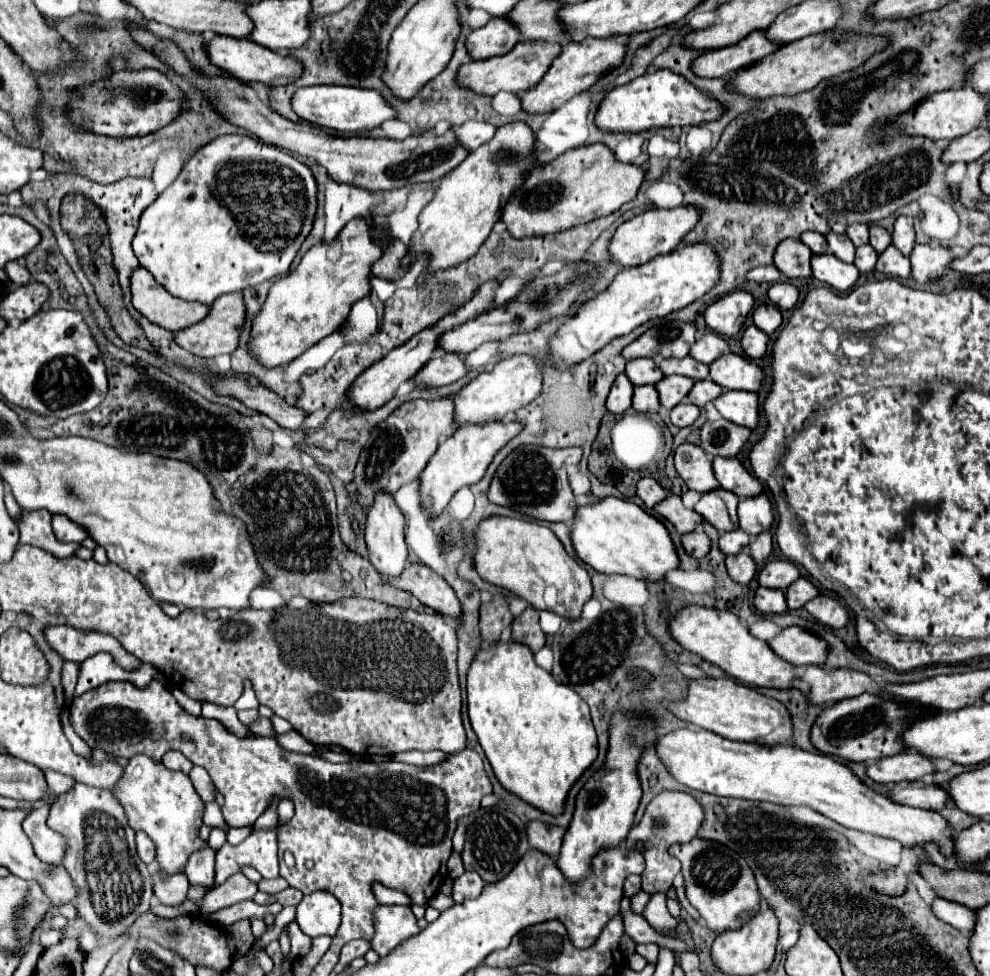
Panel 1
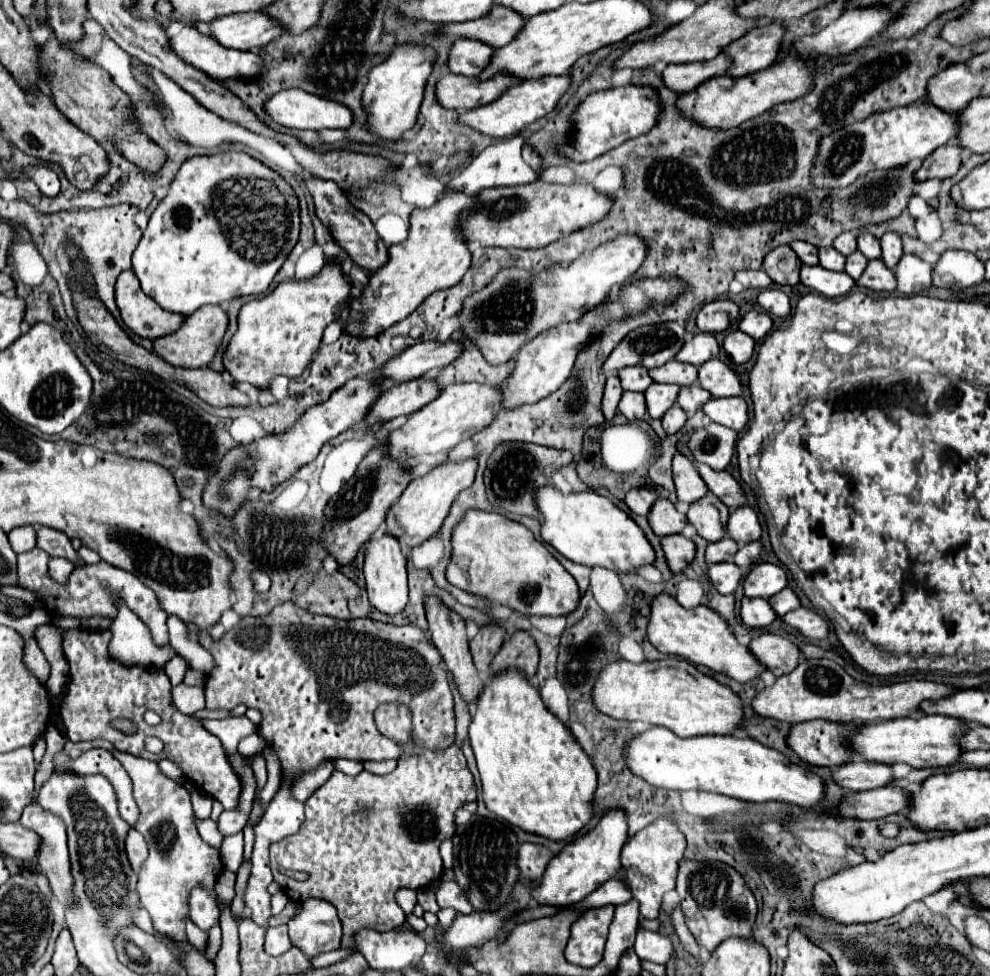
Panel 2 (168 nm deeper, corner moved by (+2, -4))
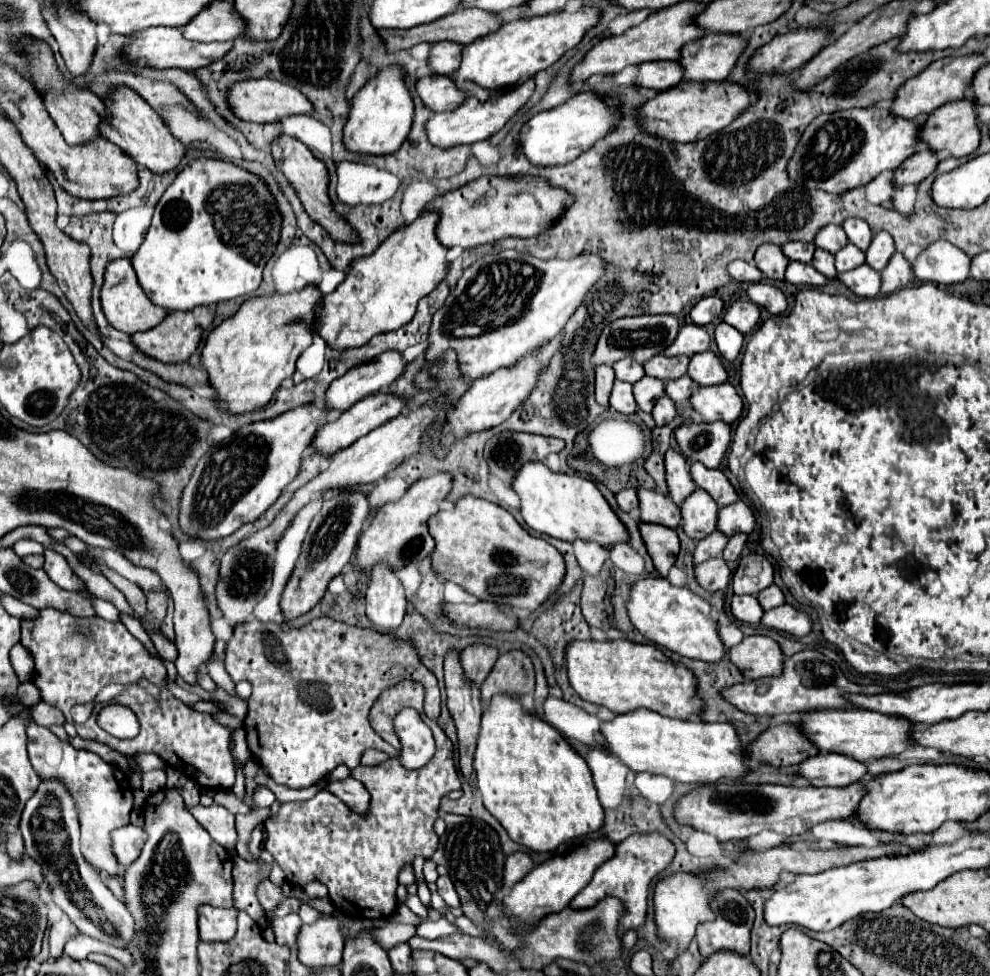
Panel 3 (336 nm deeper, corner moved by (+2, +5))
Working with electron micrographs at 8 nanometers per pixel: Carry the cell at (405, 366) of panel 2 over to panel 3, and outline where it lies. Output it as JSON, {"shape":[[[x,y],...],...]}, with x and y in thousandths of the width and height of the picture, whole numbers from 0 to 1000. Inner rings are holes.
{"shape":[[[391,359],[375,371],[355,377],[348,385],[340,387],[330,402],[330,416],[334,420],[351,420],[365,408],[379,404],[387,395],[395,395],[411,377],[407,363]]]}

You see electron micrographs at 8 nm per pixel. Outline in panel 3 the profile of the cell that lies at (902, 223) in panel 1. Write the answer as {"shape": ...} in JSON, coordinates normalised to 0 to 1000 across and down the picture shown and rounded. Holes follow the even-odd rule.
{"shape":[[[886,238],[886,240],[882,242],[882,248],[880,248],[878,256],[874,258],[876,270],[890,279],[890,277],[896,273],[898,264],[902,262],[902,258],[904,258],[902,242],[900,242],[898,238]]]}

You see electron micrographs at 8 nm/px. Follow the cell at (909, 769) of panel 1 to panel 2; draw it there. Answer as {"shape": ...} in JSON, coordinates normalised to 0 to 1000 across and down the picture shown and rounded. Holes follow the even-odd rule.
{"shape":[[[872,778],[856,780],[854,784],[841,788],[839,796],[847,806],[858,810],[876,810],[876,808],[894,806],[902,798],[898,784],[878,782]]]}

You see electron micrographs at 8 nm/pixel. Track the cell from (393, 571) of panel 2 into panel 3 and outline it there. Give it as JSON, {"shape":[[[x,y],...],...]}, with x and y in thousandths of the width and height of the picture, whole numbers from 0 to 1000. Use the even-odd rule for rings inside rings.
{"shape":[[[381,578],[375,584],[375,596],[369,607],[371,631],[383,648],[399,648],[409,631],[409,607],[405,594],[393,578]]]}

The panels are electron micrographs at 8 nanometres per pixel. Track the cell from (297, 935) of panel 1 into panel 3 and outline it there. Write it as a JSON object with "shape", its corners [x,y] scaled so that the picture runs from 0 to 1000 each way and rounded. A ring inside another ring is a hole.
{"shape":[[[393,945],[389,950],[377,952],[380,964],[389,972],[393,973],[405,965],[411,965],[420,958],[420,949]]]}

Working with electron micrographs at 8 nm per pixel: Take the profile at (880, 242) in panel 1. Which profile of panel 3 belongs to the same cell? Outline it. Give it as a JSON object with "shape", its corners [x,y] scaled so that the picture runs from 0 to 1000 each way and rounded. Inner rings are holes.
{"shape":[[[866,223],[854,225],[852,236],[854,236],[858,248],[862,248],[866,254],[870,254],[870,256],[876,256],[878,254],[882,240],[880,240],[878,230],[874,230],[874,225],[866,225]]]}

